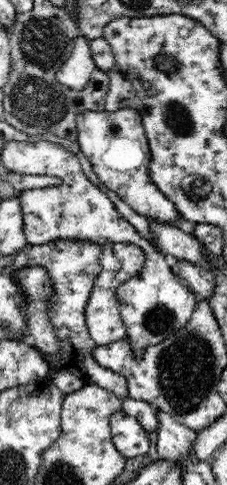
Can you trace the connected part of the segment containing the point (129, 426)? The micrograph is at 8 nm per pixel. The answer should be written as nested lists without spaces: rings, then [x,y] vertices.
[[[118,411],[111,417],[110,430],[115,447],[127,458],[145,455],[149,451],[148,431],[125,411]]]

